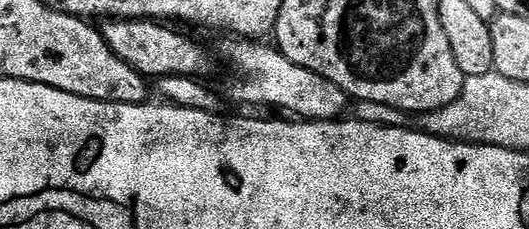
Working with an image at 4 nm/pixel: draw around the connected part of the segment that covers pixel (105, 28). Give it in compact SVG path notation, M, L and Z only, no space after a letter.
M111 18L101 23L102 38L108 48L128 68L140 72L147 80L164 76L188 76L201 79L210 70L210 54L194 39L181 34L181 29L149 18Z

